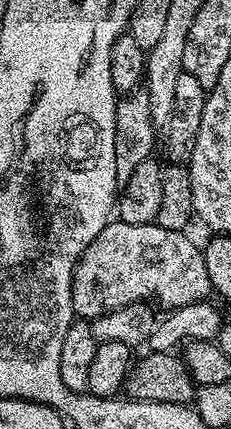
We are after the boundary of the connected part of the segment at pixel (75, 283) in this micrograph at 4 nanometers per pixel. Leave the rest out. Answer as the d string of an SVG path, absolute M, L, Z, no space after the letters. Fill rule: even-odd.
M110 221L102 229L102 233L98 233L98 237L94 237L94 241L90 241L90 245L82 253L82 257L76 263L76 268L72 274L72 310L81 320L91 321L102 317L111 311L122 309L131 303L148 303L157 299L164 307L169 309L177 309L190 305L192 302L202 302L207 300L213 294L212 286L210 285L210 277L206 274L206 261L204 260L204 252L199 246L188 240L189 236L182 231L175 231L174 229L162 229L157 223L147 223L146 225L126 225L119 221Z

